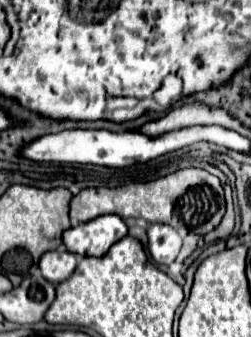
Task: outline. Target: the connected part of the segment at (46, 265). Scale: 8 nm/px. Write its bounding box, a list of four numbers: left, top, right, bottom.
[40,248,78,284]

